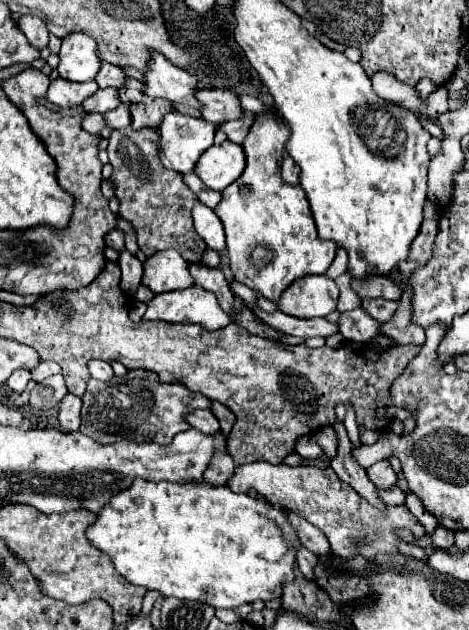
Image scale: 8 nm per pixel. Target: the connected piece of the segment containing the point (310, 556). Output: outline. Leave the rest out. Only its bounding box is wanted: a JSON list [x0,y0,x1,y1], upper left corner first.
[298,547,316,581]

